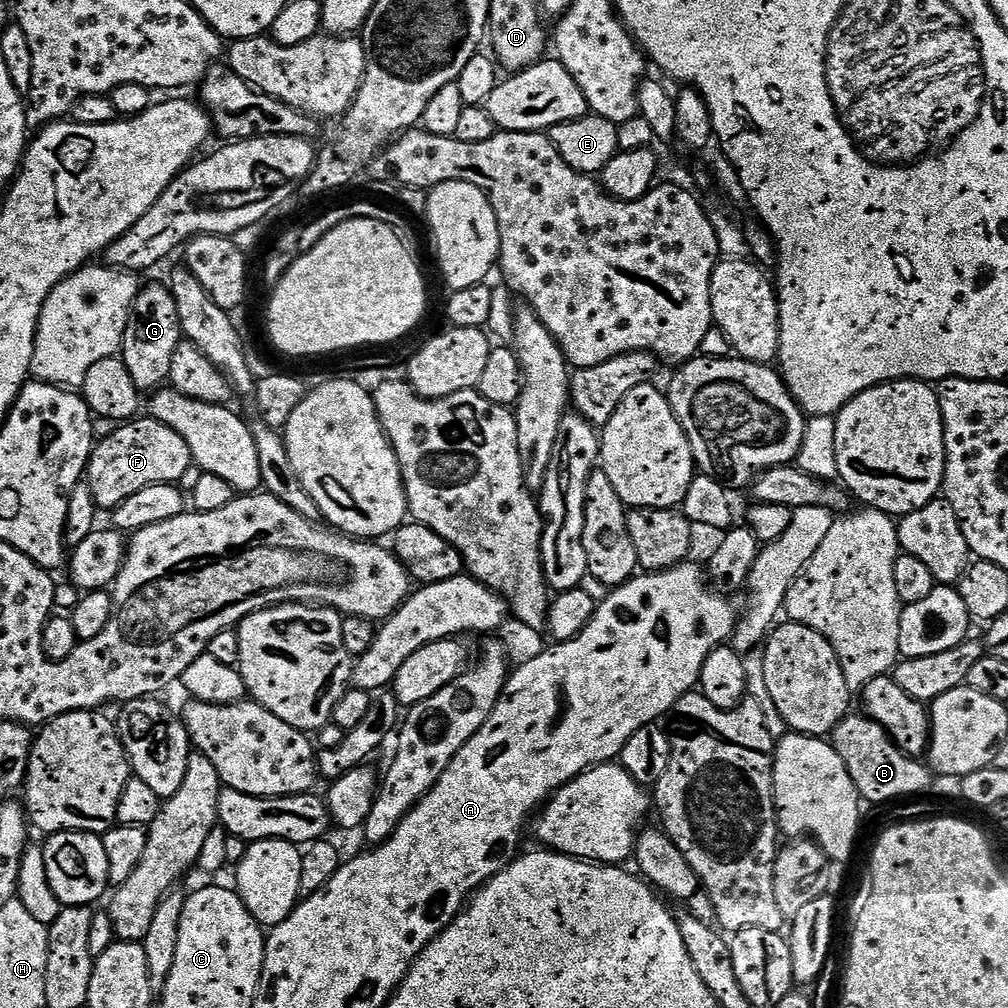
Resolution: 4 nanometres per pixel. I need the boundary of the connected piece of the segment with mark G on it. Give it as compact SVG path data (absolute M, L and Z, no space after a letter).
M145 283L132 303L132 313L124 331L122 359L128 365L130 378L142 394L152 394L168 384L170 358L182 343L178 306L172 297L171 287L164 284Z

